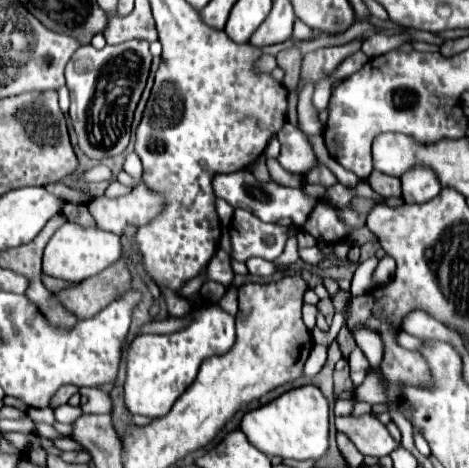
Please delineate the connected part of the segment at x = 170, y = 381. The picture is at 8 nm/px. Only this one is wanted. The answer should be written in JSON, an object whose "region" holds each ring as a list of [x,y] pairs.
{"region":[[[202,299],[198,312],[200,314],[196,320],[180,332],[164,336],[144,334],[132,342],[128,352],[128,376],[124,384],[126,406],[132,414],[150,418],[166,416],[180,394],[194,382],[202,360],[216,354],[226,354],[232,348],[236,340],[234,318],[222,312],[220,305],[213,300]]]}

